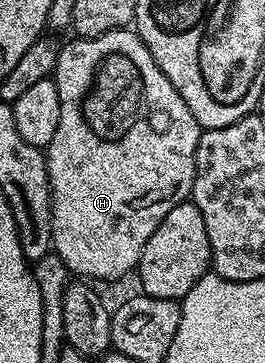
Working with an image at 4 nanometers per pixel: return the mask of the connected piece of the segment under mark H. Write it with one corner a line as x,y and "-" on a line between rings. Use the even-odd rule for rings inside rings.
121,28
111,30
105,34
99,34
96,38
73,37
73,42
63,43
60,46
60,55
56,61
54,71
54,81
58,88
58,100
60,101
60,115
58,116
58,132
54,132
54,140
50,140
50,144
46,148
46,157
48,159
48,183
52,189
52,248
55,257
60,257
64,261
64,266
68,270
73,270
73,275
79,276
84,280
96,280
92,278
124,278
128,273
135,271
140,264
140,253
142,248
146,248
146,240
150,240
150,236
154,236
154,228
158,228
158,224
162,224
162,220
166,216
166,212
170,212
170,208
174,208
178,204
189,201
192,185
194,184
194,176
196,175
196,149
198,148
198,140
200,139
202,128
198,124
198,120
194,120
194,116
190,112
190,108
186,108
186,100
182,100
182,96
178,96
178,88
174,88
174,84
170,84
170,80
166,80
166,72
162,72
162,68
158,68
158,64
154,60
154,56
150,56
150,52
146,48
146,44
142,44
142,40
136,35
135,29
-
184,180
184,188
178,188
180,192
184,190
188,194
176,194
176,184

